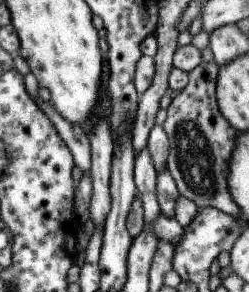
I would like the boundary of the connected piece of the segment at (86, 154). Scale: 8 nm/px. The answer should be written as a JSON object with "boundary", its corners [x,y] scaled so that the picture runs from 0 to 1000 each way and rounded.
{"boundary":[[[133,339],[133,353],[173,380],[181,401],[197,408],[213,442],[233,469],[261,490],[281,521],[297,565],[325,592],[349,592],[361,579],[361,500],[353,466],[333,455],[325,435],[277,428],[261,408],[249,408],[213,373],[209,360],[165,339]]]}

